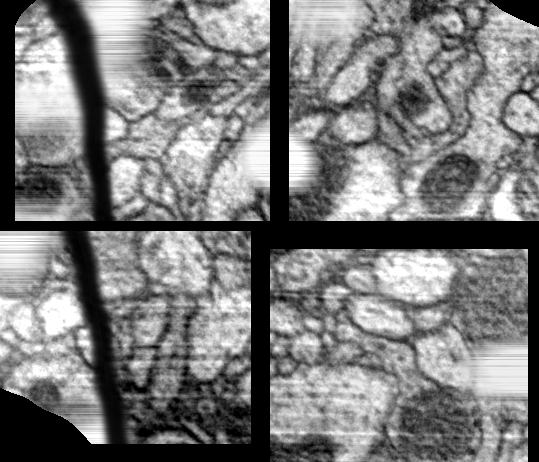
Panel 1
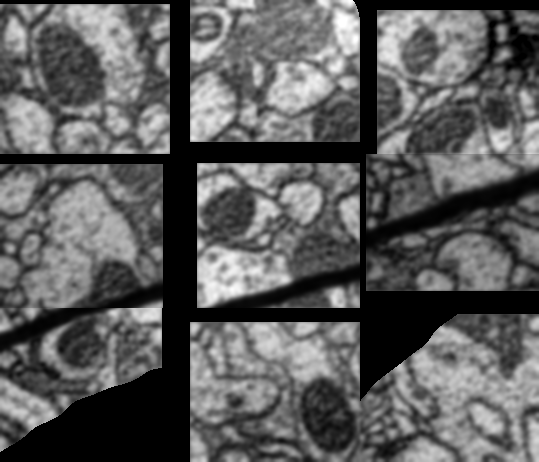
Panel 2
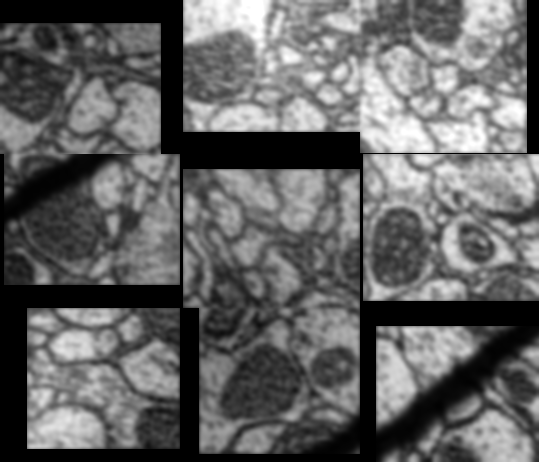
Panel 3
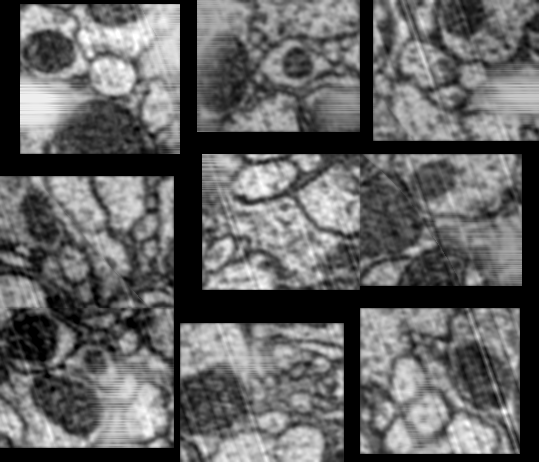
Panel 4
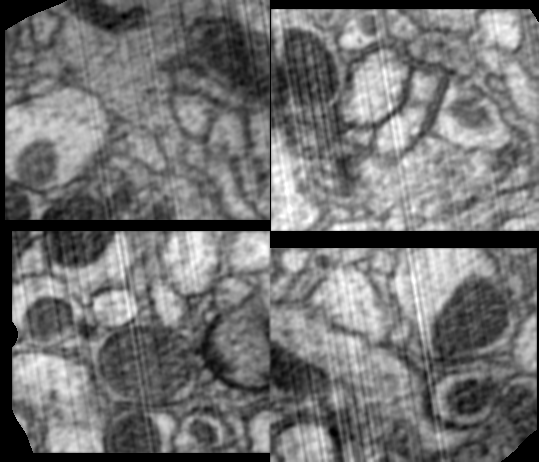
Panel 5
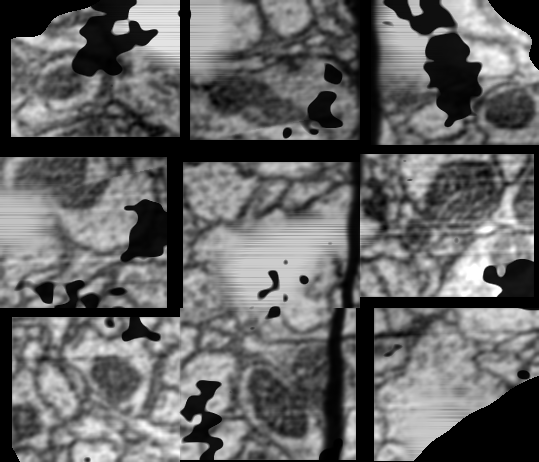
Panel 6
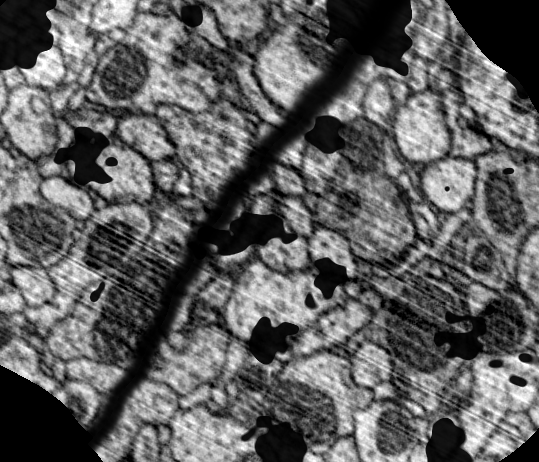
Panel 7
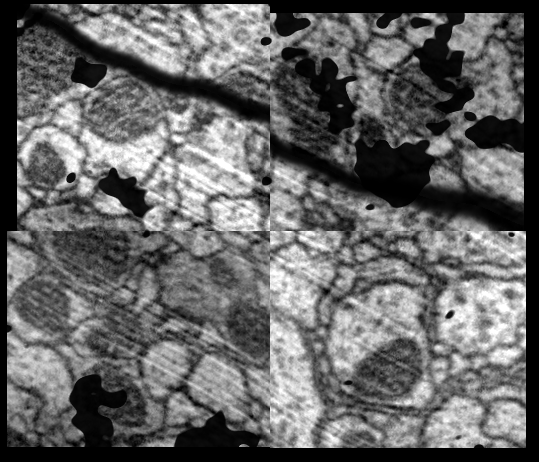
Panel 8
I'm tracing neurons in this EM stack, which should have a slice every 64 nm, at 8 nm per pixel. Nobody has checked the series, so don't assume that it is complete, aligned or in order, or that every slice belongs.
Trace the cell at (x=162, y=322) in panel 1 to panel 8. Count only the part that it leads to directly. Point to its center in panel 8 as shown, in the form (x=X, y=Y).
(x=261, y=384)

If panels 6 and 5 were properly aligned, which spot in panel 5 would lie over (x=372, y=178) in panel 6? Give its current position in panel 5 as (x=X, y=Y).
(x=159, y=250)

